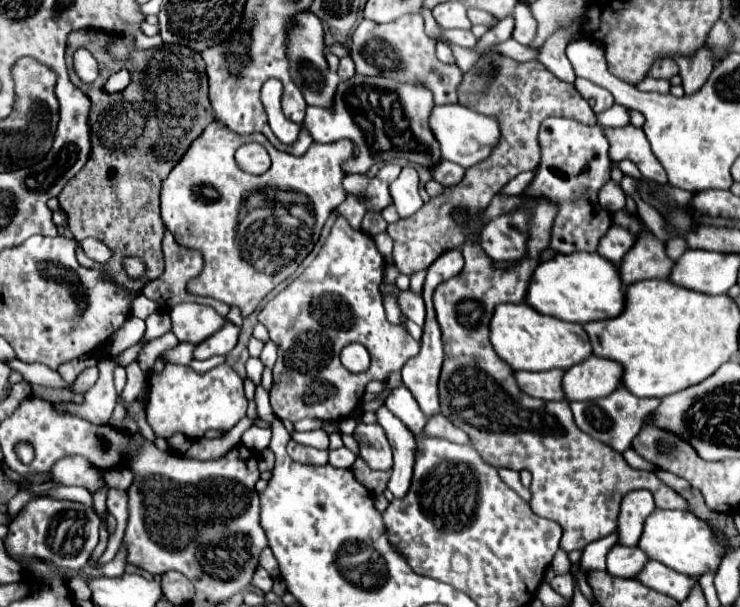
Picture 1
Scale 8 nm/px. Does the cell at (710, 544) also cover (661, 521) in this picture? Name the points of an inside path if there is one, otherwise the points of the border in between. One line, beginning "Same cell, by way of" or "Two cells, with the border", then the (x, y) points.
Same cell, by way of (679, 541)

